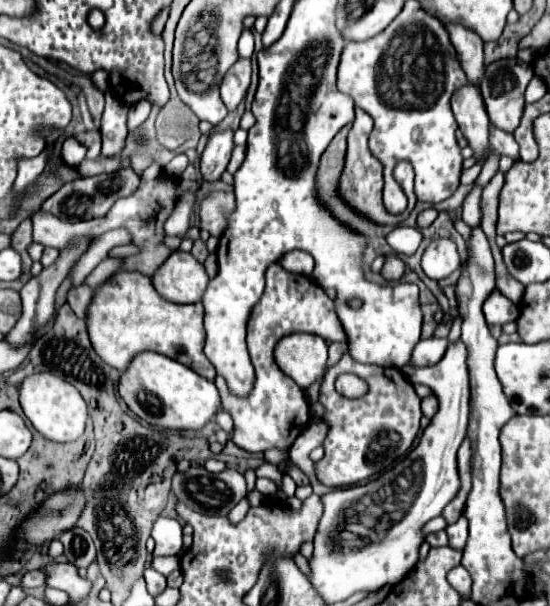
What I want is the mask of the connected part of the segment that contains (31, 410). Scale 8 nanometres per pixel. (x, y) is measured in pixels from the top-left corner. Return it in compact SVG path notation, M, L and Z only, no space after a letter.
M37 372L27 376L19 388L19 402L21 402L23 414L31 420L35 430L39 430L49 440L71 442L71 440L77 440L85 430L87 404L83 396L69 382L65 382L63 378L51 372Z

